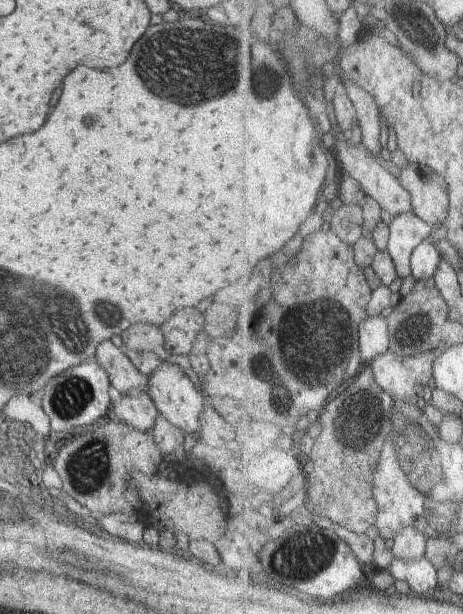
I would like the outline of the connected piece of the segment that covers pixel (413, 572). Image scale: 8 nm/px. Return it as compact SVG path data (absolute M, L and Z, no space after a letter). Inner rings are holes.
M427 557L421 560L403 560L394 558L388 568L399 580L406 581L411 592L419 595L430 595L439 585L437 567Z

